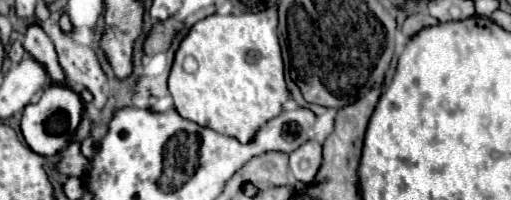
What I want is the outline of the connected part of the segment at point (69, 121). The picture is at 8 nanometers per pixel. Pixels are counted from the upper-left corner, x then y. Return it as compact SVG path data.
M49 85L43 93L43 97L33 103L27 105L23 111L23 121L21 121L21 131L23 137L27 141L27 145L45 157L51 157L55 153L59 153L63 147L67 147L73 139L73 131L81 121L81 97L75 95L75 91L71 91L69 87L59 87L59 85Z

